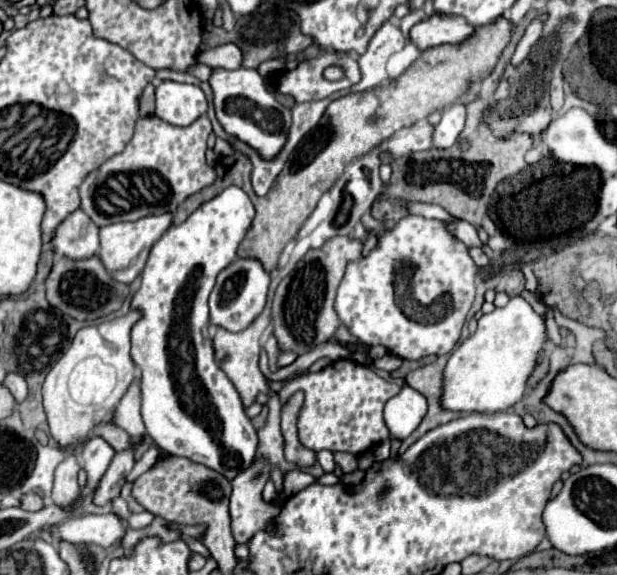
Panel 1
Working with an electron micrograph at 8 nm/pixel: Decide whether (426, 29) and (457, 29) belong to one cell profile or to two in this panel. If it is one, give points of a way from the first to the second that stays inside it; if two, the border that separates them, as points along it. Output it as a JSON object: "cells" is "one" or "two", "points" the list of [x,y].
{"cells":"one","points":[[456,28]]}

